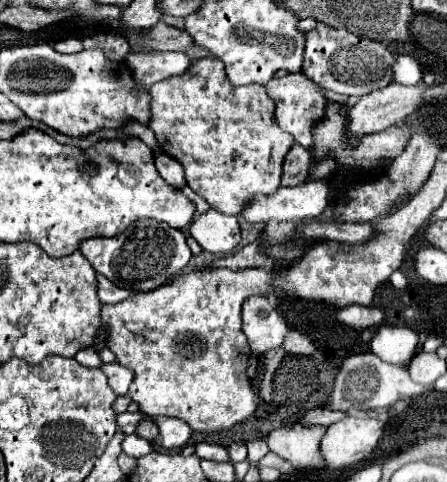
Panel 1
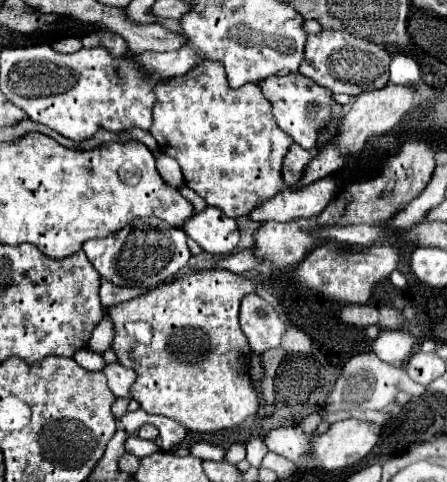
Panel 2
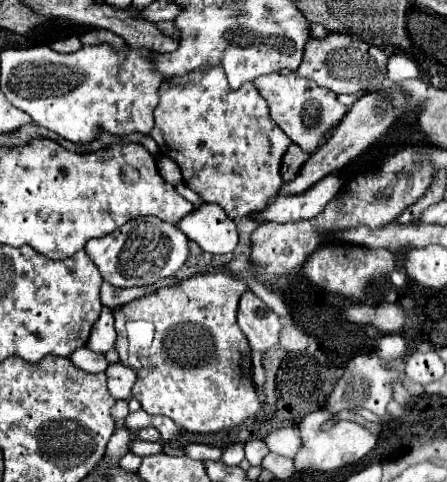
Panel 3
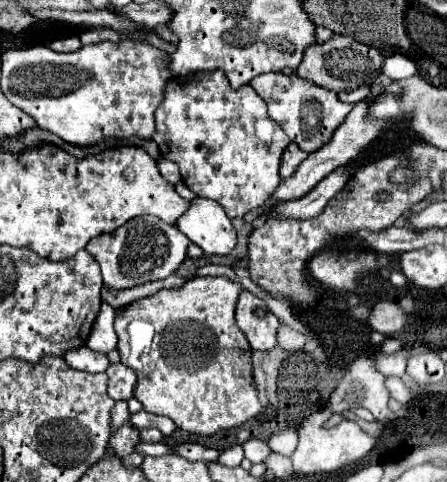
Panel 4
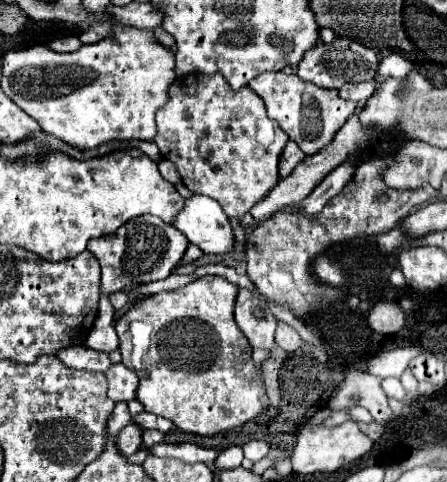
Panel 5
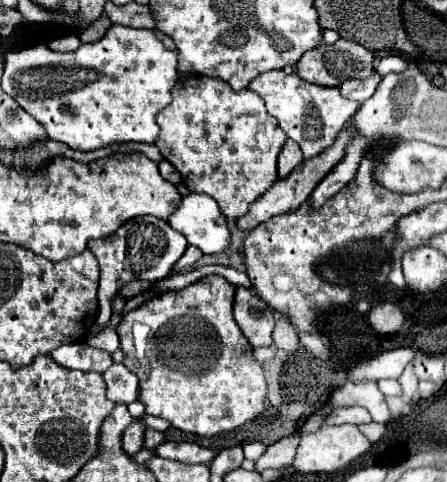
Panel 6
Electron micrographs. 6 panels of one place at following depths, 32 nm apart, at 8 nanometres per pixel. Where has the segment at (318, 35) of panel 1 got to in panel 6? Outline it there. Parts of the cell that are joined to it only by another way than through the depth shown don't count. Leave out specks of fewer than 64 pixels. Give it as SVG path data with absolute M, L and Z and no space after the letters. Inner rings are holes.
M340 40L334 46L308 50L296 64L296 74L320 86L340 86L350 78L366 78L372 72L374 54L352 40Z

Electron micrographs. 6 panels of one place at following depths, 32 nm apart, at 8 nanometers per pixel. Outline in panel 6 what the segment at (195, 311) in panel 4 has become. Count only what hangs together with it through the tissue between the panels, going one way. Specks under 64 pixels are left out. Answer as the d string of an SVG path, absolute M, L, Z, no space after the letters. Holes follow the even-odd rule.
M206 276L182 290L164 292L158 298L146 300L142 306L124 314L116 332L120 336L120 348L124 350L124 366L130 368L140 380L140 402L146 406L146 414L168 420L174 428L182 432L192 432L198 436L216 436L240 428L242 424L254 420L264 412L266 400L266 380L262 364L254 360L252 346L240 332L232 316L234 286L222 276ZM146 322L150 326L150 336L146 344L144 358L136 356L132 340L132 324Z

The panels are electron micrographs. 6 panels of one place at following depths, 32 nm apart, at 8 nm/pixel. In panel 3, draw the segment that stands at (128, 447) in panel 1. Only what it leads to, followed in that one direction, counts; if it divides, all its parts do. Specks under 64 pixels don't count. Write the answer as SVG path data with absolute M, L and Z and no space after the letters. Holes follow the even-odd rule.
M134 440L132 442L132 452L138 456L148 456L148 454L162 454L164 446L160 442L142 442L142 440Z

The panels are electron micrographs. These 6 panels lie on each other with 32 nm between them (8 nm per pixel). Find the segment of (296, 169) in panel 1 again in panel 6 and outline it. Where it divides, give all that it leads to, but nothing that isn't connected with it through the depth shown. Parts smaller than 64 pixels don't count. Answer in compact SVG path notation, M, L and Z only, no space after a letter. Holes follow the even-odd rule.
M286 140L284 148L280 150L280 156L278 156L278 176L286 178L302 160L304 160L304 156L300 152L300 146L292 144L292 140Z

